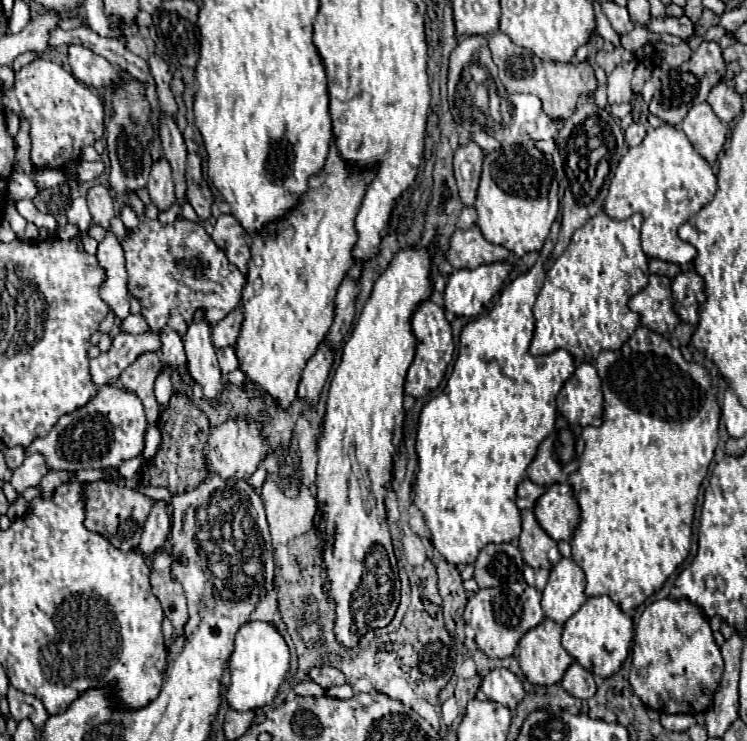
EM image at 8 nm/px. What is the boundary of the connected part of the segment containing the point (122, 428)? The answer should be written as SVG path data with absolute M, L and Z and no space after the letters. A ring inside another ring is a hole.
M107 384L85 406L77 408L71 414L61 416L59 422L53 426L53 430L43 440L33 442L25 452L27 454L35 454L35 452L43 454L43 458L45 458L45 462L51 470L87 470L87 468L107 470L107 468L119 468L121 462L125 462L129 458L135 458L135 456L141 456L145 430L147 430L147 418L145 418L143 404L137 398L137 394L129 392L125 388L117 388L113 384Z

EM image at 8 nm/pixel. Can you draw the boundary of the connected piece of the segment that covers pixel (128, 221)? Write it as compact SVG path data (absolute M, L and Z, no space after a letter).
M127 204L121 208L121 220L123 220L123 224L125 224L131 232L137 232L137 230L139 230L139 218L137 218L137 214L135 214Z

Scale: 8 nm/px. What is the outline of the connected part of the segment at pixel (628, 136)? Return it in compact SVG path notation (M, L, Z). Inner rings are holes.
M631 124L627 130L625 130L625 142L629 144L629 146L637 146L637 144L641 144L641 140L645 138L645 126L641 126L641 124Z

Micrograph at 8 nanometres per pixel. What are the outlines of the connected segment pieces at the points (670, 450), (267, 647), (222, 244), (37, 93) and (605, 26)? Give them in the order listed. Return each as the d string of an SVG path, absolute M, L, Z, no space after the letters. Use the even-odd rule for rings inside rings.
M639 326L637 332L633 334L633 338L629 338L629 342L621 348L621 350L603 350L597 358L597 372L599 378L603 380L603 396L605 396L605 414L603 414L603 424L599 428L587 426L583 428L583 440L585 440L585 452L581 456L579 468L569 474L567 484L573 488L579 510L581 510L581 518L579 518L579 526L571 538L571 560L575 564L581 566L581 570L585 572L587 578L587 586L585 586L585 594L587 596L609 596L623 612L629 612L631 608L639 606L645 598L649 598L653 592L657 592L665 580L677 570L677 566L687 558L689 554L689 546L691 546L691 524L693 524L693 512L695 512L695 500L697 500L697 492L699 486L703 482L703 478L707 476L709 464L713 460L713 452L717 448L719 436L719 404L711 386L711 378L705 372L703 366L697 364L689 364L683 360L679 348L673 348L663 336L653 334L653 330L645 330L645 326Z
M247 622L235 636L235 652L229 660L231 686L227 690L227 702L235 710L255 710L271 704L279 692L279 686L289 674L289 648L275 624L271 622Z
M221 214L217 218L211 238L225 252L229 262L235 264L245 274L249 260L249 244L247 244L247 234L239 224L239 220L231 214Z
M33 60L15 72L13 88L3 94L3 106L19 118L29 120L31 160L35 168L67 170L83 152L85 146L99 140L105 132L103 104L63 66L51 60Z
M594 1L593 7L595 10L595 16L596 16L596 21L597 21L597 26L596 26L597 33L603 39L611 42L615 48L621 47L620 37L613 30L607 17L603 14L603 12L601 10L601 6L599 6L599 3Z

